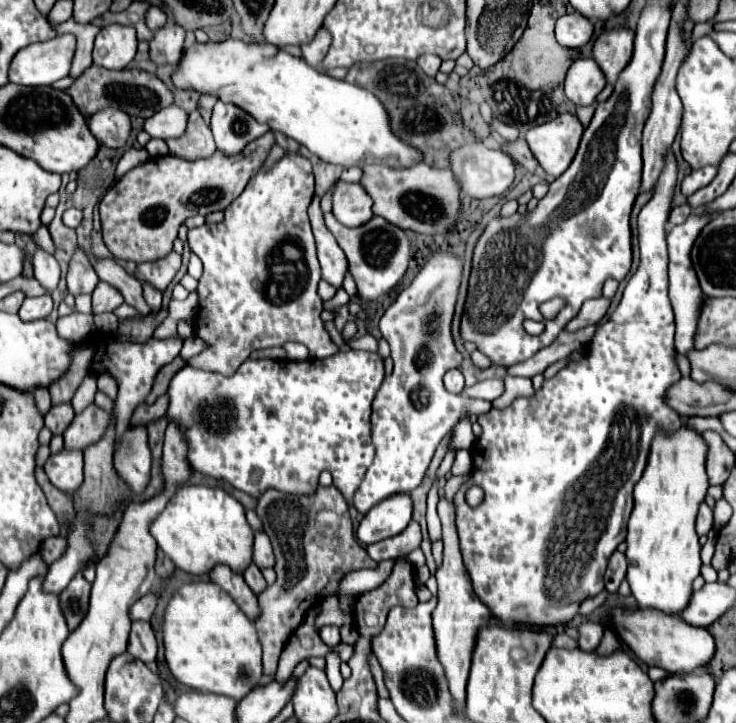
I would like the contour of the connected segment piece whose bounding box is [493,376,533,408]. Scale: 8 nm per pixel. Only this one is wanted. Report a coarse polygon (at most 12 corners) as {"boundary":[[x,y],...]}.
{"boundary":[[505,378],[505,392],[493,400],[505,408],[519,396],[533,396],[531,378]]}

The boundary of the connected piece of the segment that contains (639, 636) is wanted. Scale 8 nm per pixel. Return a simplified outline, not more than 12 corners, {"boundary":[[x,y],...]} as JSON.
{"boundary":[[613,610],[639,660],[669,674],[703,670],[705,628],[657,610]]}

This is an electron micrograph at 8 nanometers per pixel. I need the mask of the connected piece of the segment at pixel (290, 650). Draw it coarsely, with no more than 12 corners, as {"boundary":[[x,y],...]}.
{"boundary":[[315,612],[293,632],[283,648],[275,680],[285,684],[293,668],[309,656],[351,658],[353,646],[329,648],[315,632]]}

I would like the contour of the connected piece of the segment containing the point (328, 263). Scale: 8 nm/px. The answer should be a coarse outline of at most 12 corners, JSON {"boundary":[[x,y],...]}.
{"boundary":[[319,198],[309,206],[323,280],[341,288],[349,264],[325,228]]}

